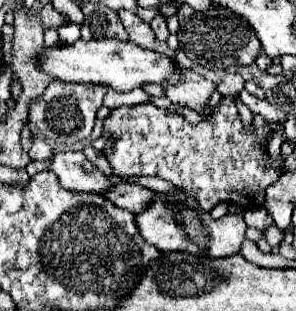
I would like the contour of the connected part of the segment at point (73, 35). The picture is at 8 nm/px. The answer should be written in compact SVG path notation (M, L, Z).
M66 23L66 25L58 27L58 35L60 35L62 45L72 45L72 43L76 43L76 39L80 39L80 27L74 23Z

